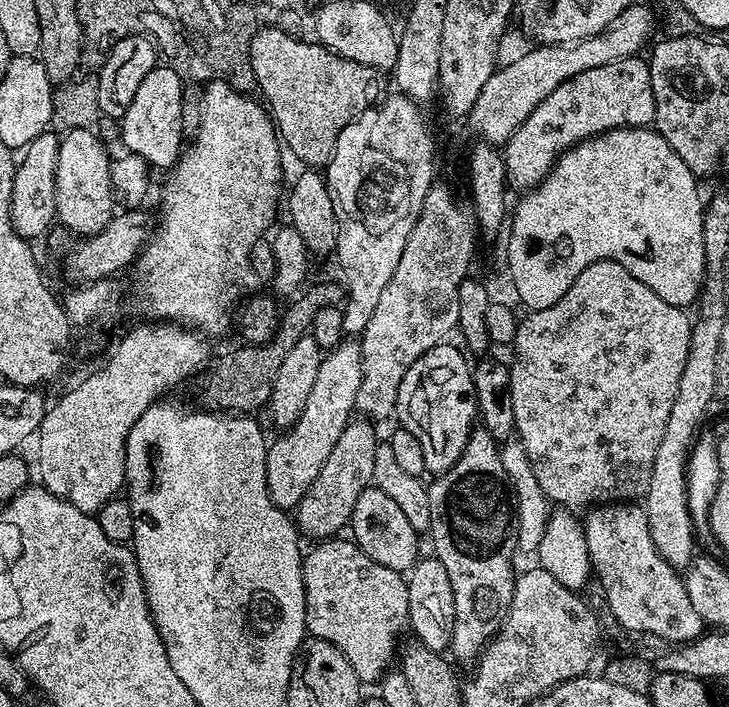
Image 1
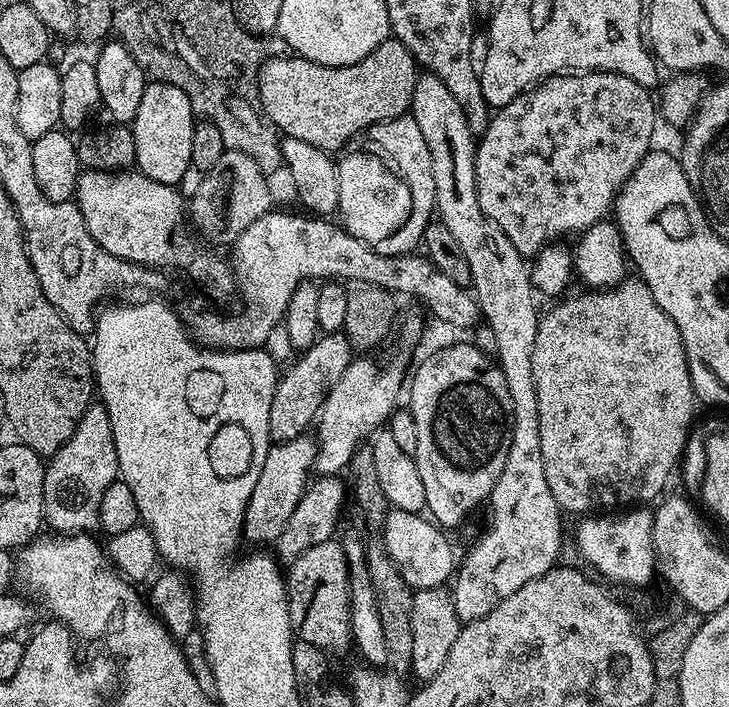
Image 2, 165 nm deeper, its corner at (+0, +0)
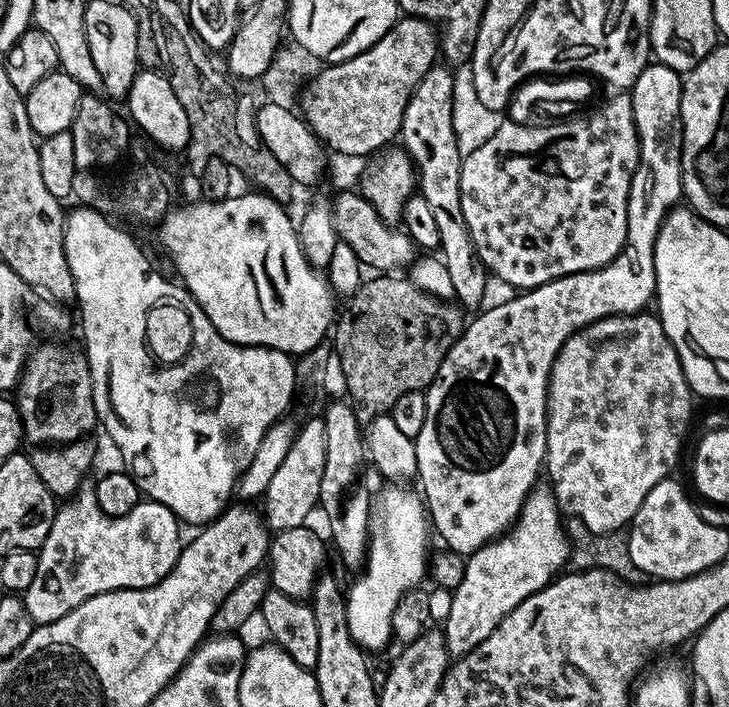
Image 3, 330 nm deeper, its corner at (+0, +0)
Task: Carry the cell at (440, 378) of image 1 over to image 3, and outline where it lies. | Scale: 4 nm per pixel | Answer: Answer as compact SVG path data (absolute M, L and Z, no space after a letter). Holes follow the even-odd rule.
M650 62L638 74L638 78L633 82L630 95L632 97L632 109L634 110L634 126L638 134L640 143L640 161L634 170L634 178L630 182L630 198L628 199L628 221L626 222L626 242L624 249L606 266L595 268L589 272L579 272L570 274L566 278L558 278L554 282L546 282L537 288L529 288L521 291L513 300L504 300L501 304L496 304L493 308L485 307L472 321L467 321L466 327L461 331L458 339L452 343L446 358L442 358L442 366L438 366L438 374L432 379L424 392L426 398L426 422L422 426L422 434L416 436L416 453L418 454L418 466L416 476L420 485L419 491L426 505L427 515L430 517L431 527L438 535L444 539L443 547L450 552L456 552L465 558L486 546L497 536L504 535L512 527L516 516L522 510L524 499L536 487L542 476L544 468L544 455L546 454L546 426L548 425L548 379L550 370L554 366L554 358L558 350L578 330L582 330L588 324L598 322L607 316L632 316L636 312L645 311L653 303L656 295L656 275L654 274L654 246L658 238L658 230L662 222L669 214L669 211L681 203L684 195L682 186L682 174L680 173L680 163L682 162L682 114L680 113L680 103L682 102L682 76L681 73L671 69L670 66L657 62Z

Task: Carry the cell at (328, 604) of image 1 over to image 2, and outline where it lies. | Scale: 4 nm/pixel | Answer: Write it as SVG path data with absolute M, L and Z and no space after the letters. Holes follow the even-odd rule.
M333 538L310 546L286 568L288 609L292 631L299 639L318 646L325 654L344 652L353 647L348 600L348 567L343 543Z

